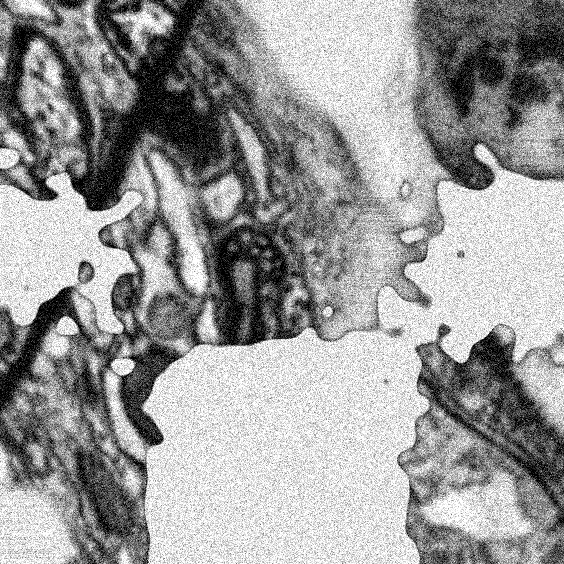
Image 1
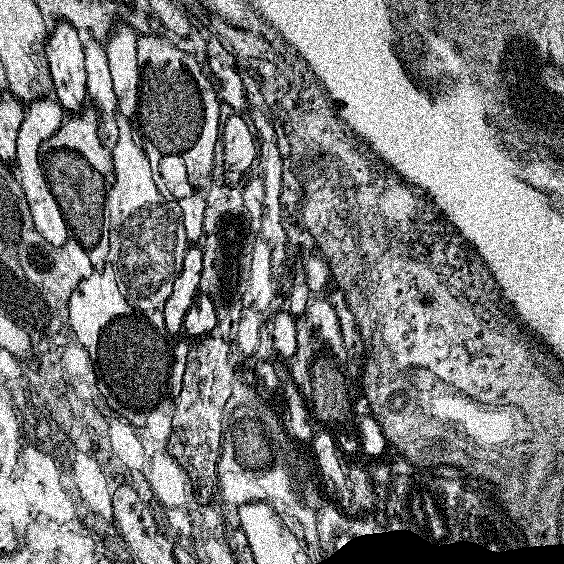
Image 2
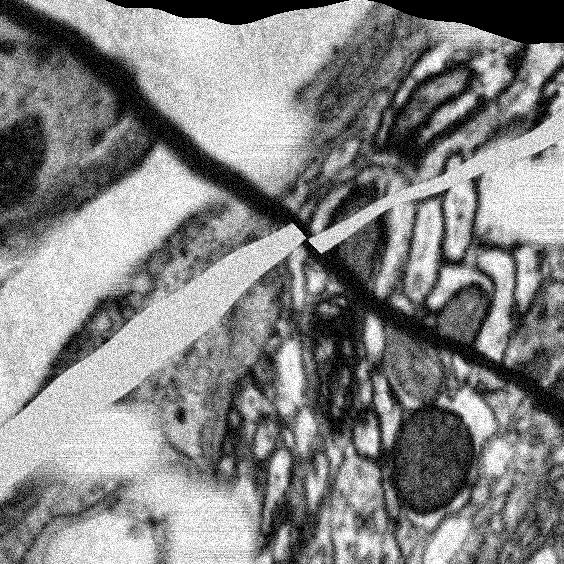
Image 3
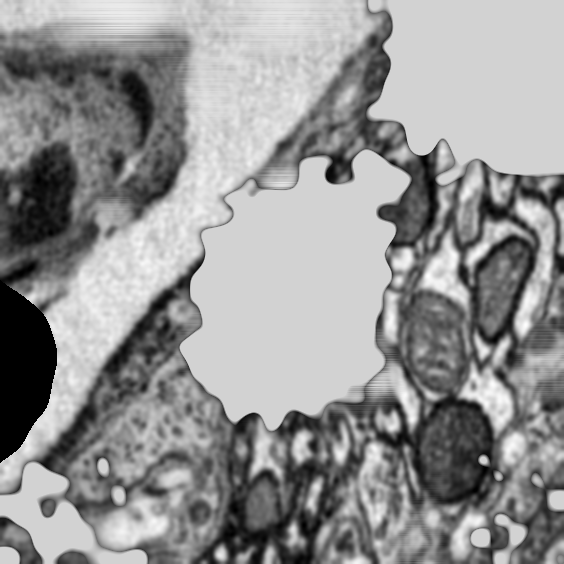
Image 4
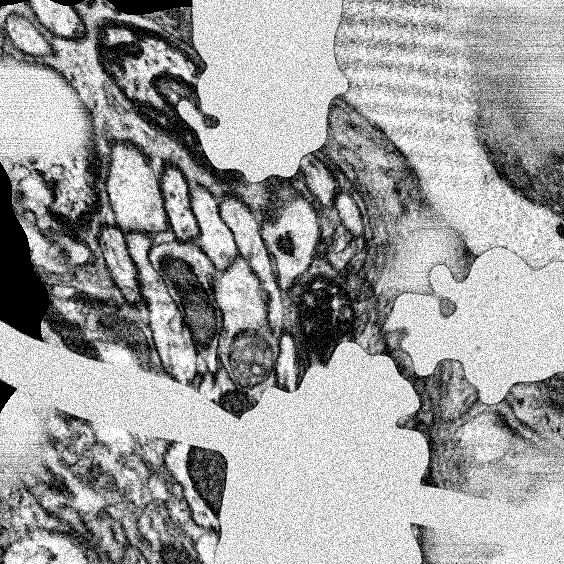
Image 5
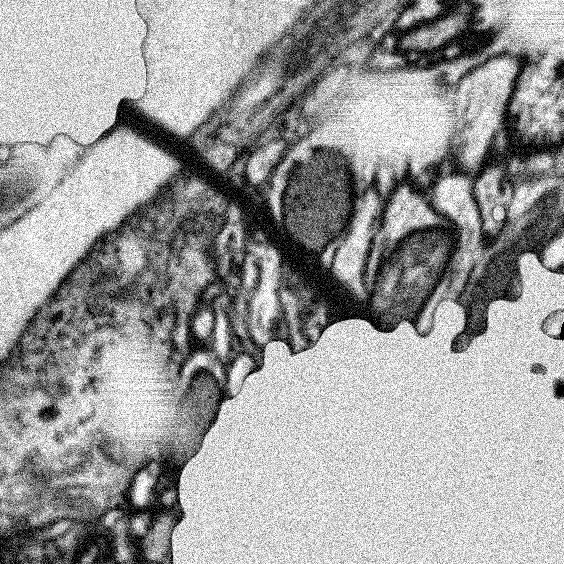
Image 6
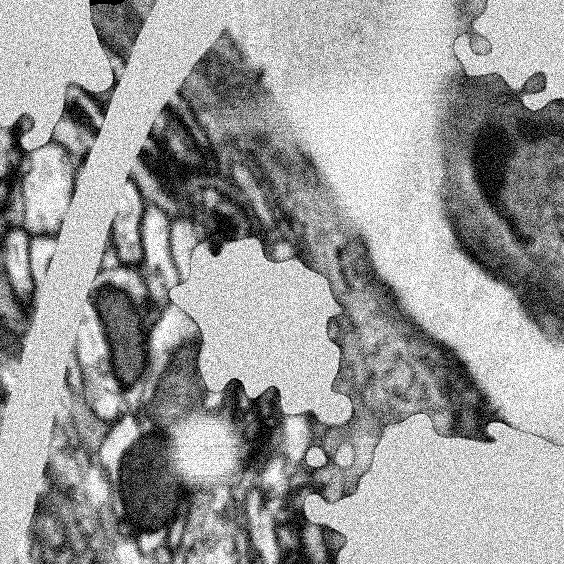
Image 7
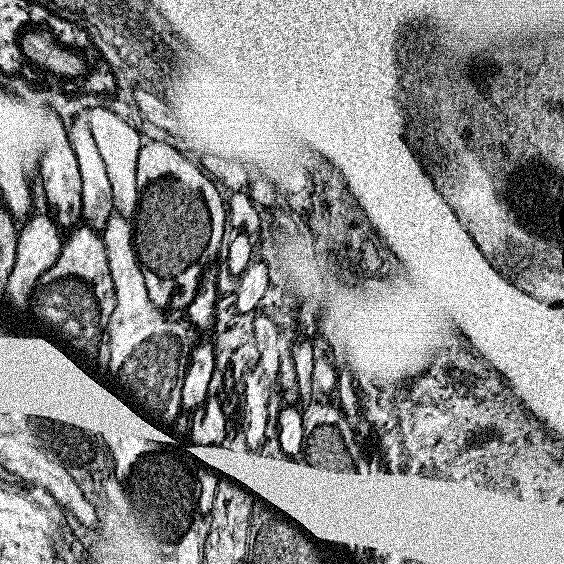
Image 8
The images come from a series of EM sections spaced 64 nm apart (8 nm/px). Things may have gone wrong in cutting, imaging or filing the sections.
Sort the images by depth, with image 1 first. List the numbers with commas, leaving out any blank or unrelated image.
1, 5, 7, 3, 4, 2, 6, 8

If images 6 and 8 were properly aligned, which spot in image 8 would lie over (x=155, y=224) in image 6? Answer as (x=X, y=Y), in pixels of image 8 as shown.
(x=379, y=273)

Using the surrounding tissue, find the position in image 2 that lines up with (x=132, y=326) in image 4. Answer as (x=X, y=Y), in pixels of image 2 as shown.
(x=450, y=217)

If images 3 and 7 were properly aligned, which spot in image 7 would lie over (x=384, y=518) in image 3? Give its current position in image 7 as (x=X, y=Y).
(x=183, y=537)

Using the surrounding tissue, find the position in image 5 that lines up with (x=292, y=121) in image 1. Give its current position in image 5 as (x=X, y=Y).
(x=355, y=149)

